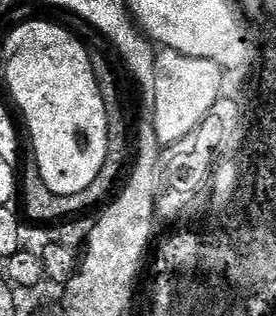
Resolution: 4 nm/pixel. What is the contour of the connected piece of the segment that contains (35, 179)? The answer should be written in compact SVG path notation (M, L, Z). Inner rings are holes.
M97 53L90 54L91 69L95 69L95 81L99 85L99 93L103 97L103 105L107 109L107 125L109 126L109 155L105 158L103 169L83 193L71 193L70 195L56 195L47 189L47 185L41 180L41 174L37 168L37 161L32 157L22 158L19 163L19 203L25 206L24 218L33 223L53 223L56 219L65 219L68 215L77 215L88 207L93 207L113 187L117 179L117 166L125 159L125 111L121 108L121 95L117 92L117 79L109 68L109 63L103 56Z

